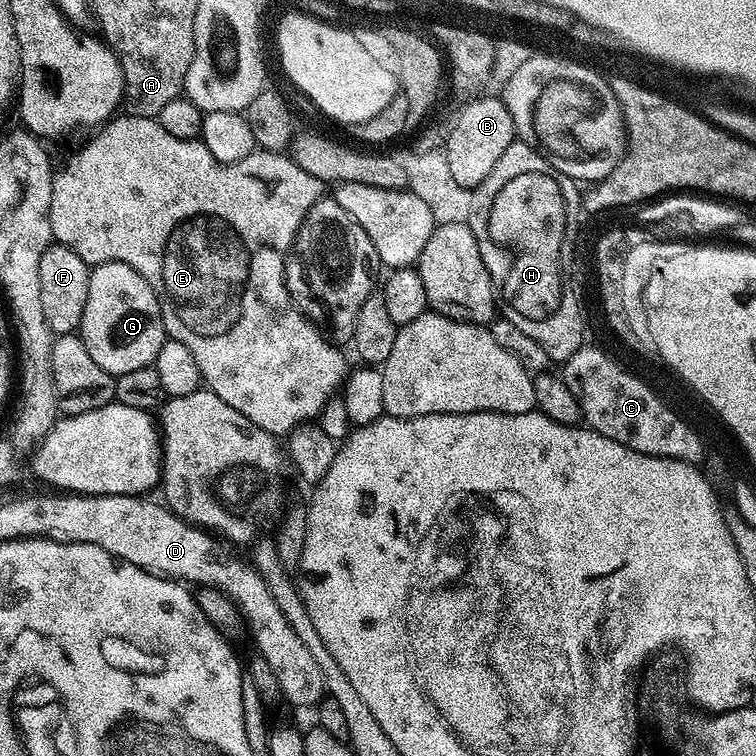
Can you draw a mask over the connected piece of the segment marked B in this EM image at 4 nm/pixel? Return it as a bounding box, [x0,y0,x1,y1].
[442,95,517,190]

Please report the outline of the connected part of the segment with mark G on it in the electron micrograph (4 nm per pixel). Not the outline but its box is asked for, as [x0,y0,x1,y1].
[78,262,166,377]

